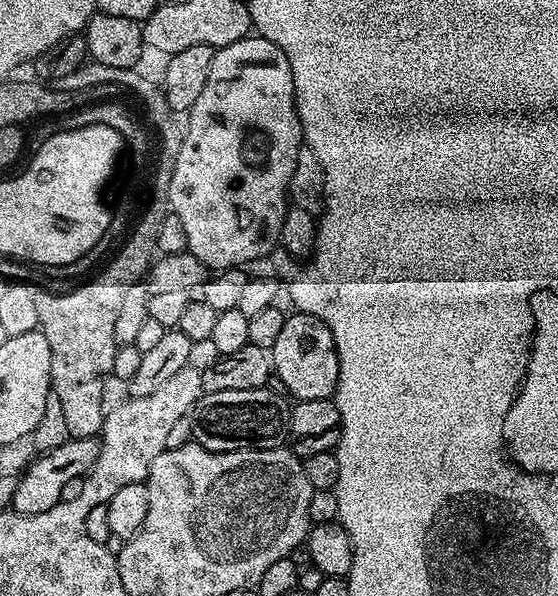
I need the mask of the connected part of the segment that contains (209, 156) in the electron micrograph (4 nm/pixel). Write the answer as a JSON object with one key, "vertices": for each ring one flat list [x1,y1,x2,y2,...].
{"vertices":[[260,35,244,37,227,47,216,50,211,59,211,71,207,71,207,83,203,83,203,91,199,94,199,99,195,99,195,107,191,107,188,111,185,138,179,147,179,155,175,159,173,172,169,175,167,190,168,204,179,219,179,223,183,223,183,231,187,235,189,244,188,252,193,253,195,259,203,262,206,270,220,271,245,267,248,266,248,261,257,261,260,257,267,256,273,248,278,248,281,239,280,228,283,227,287,208,287,194,293,183,295,159,299,157,301,148,303,148,301,120,297,114,297,107,293,103,293,76,291,75,291,63,287,63,287,55,283,55,283,51,279,51,279,47,275,47,275,43,271,43]]}

